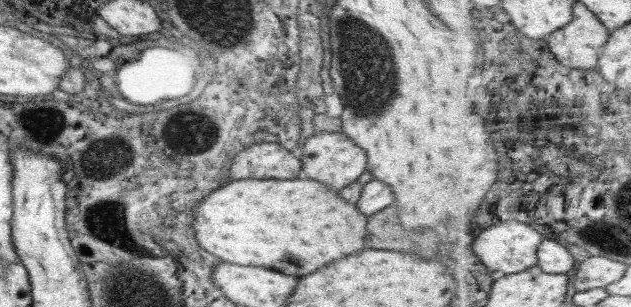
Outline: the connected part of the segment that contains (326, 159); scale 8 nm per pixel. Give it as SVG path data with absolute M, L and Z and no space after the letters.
M321 132L315 136L309 136L303 147L302 177L313 179L326 184L333 190L341 190L355 182L367 168L366 152L357 146L345 133Z

